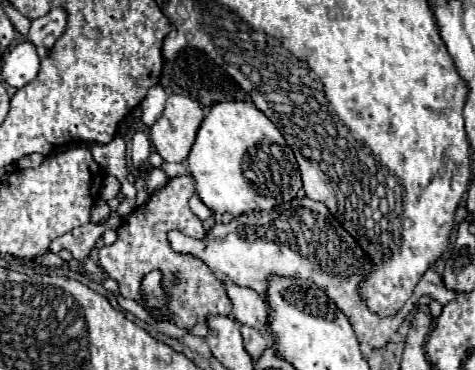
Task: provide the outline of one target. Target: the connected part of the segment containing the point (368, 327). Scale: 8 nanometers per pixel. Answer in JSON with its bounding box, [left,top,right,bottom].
[169,198,457,348]

